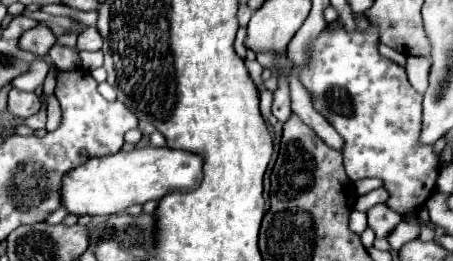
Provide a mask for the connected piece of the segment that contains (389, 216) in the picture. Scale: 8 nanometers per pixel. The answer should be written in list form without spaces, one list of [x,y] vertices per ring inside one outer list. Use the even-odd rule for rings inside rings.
[[[376,204],[368,210],[368,228],[374,230],[376,238],[388,238],[388,234],[402,222],[402,216],[386,208],[386,204]]]

